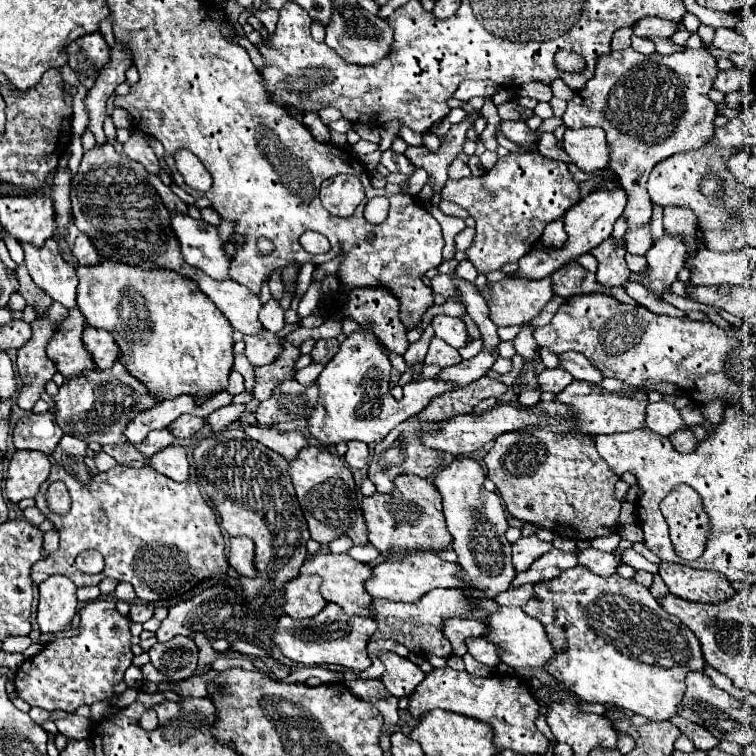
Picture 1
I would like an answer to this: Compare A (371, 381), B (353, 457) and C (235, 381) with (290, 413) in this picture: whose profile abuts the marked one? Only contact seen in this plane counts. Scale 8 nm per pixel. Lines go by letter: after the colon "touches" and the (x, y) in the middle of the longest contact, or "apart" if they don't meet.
A: touches (316, 400)
B: apart
C: apart

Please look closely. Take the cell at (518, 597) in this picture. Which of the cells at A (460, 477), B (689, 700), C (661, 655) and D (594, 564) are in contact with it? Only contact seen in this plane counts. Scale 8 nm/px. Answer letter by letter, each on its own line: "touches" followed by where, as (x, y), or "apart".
A: touches (503, 591)
B: apart
C: touches (530, 596)
D: apart

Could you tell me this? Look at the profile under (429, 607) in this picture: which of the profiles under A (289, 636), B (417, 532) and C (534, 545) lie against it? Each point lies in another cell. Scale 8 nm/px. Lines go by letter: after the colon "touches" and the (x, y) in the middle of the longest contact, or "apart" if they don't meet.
A: touches (376, 627)
B: apart
C: apart

